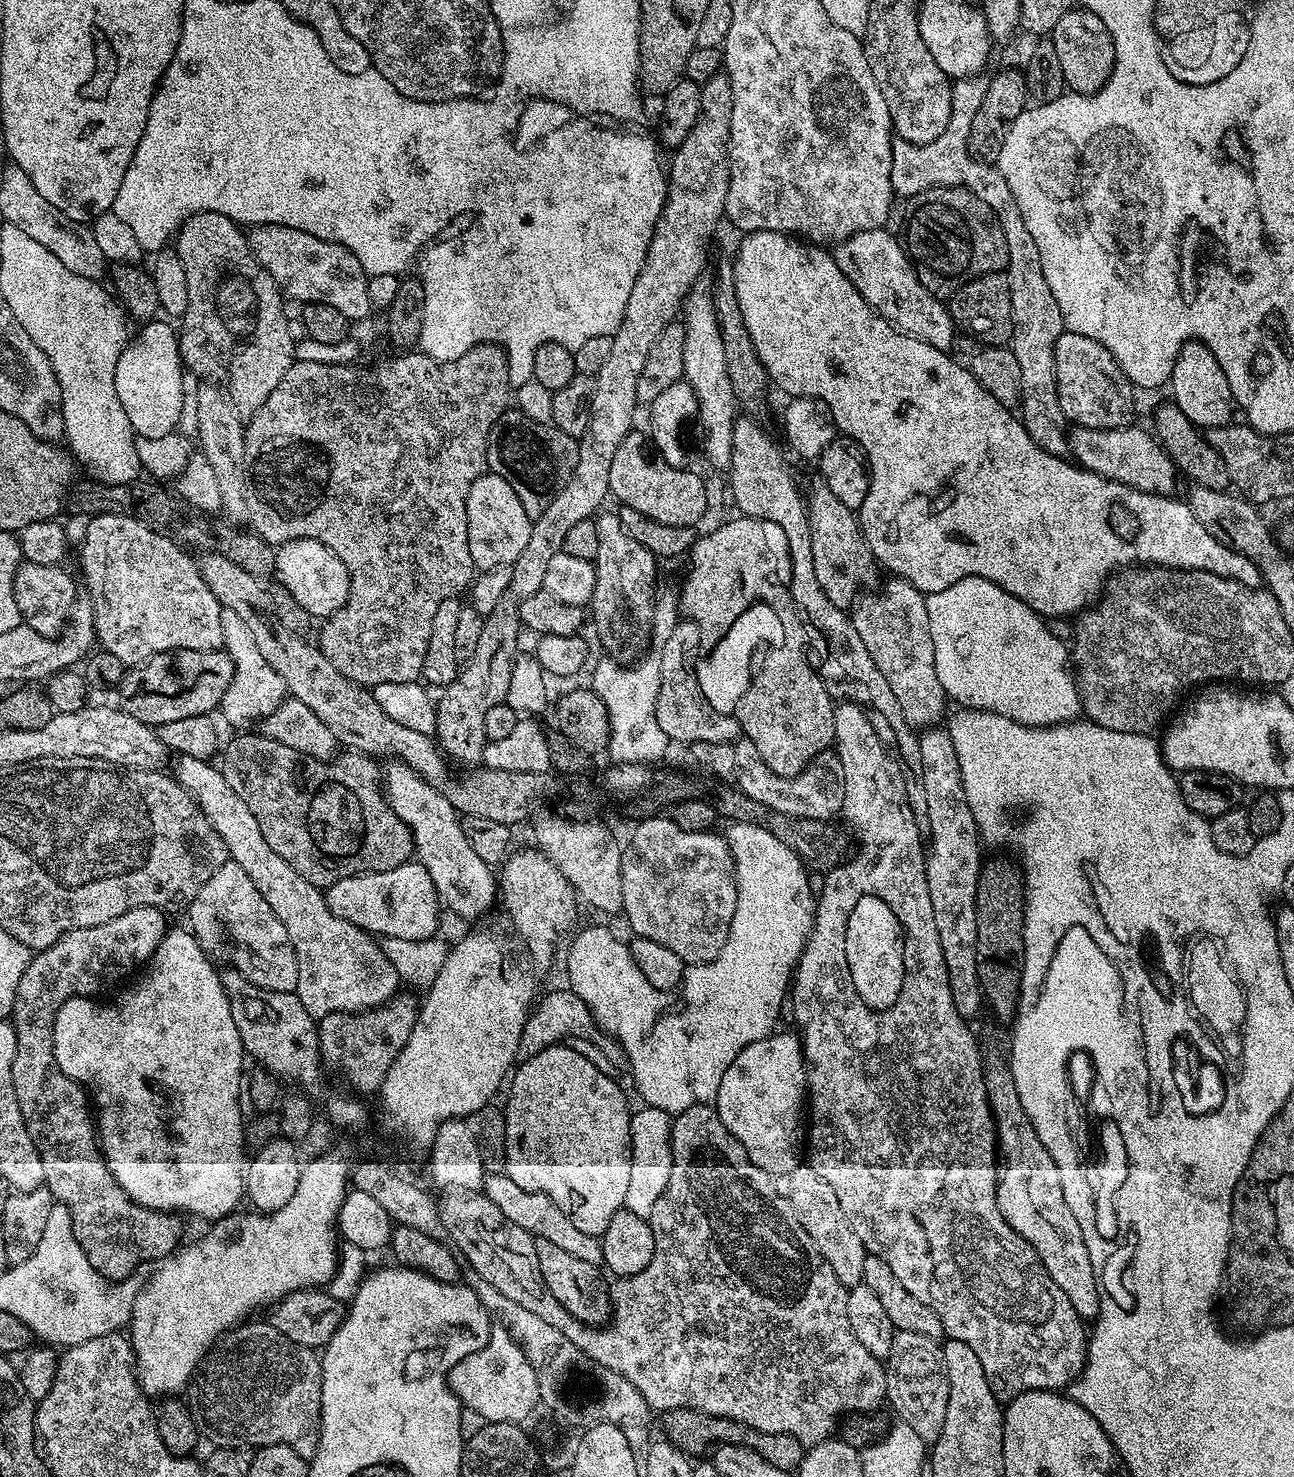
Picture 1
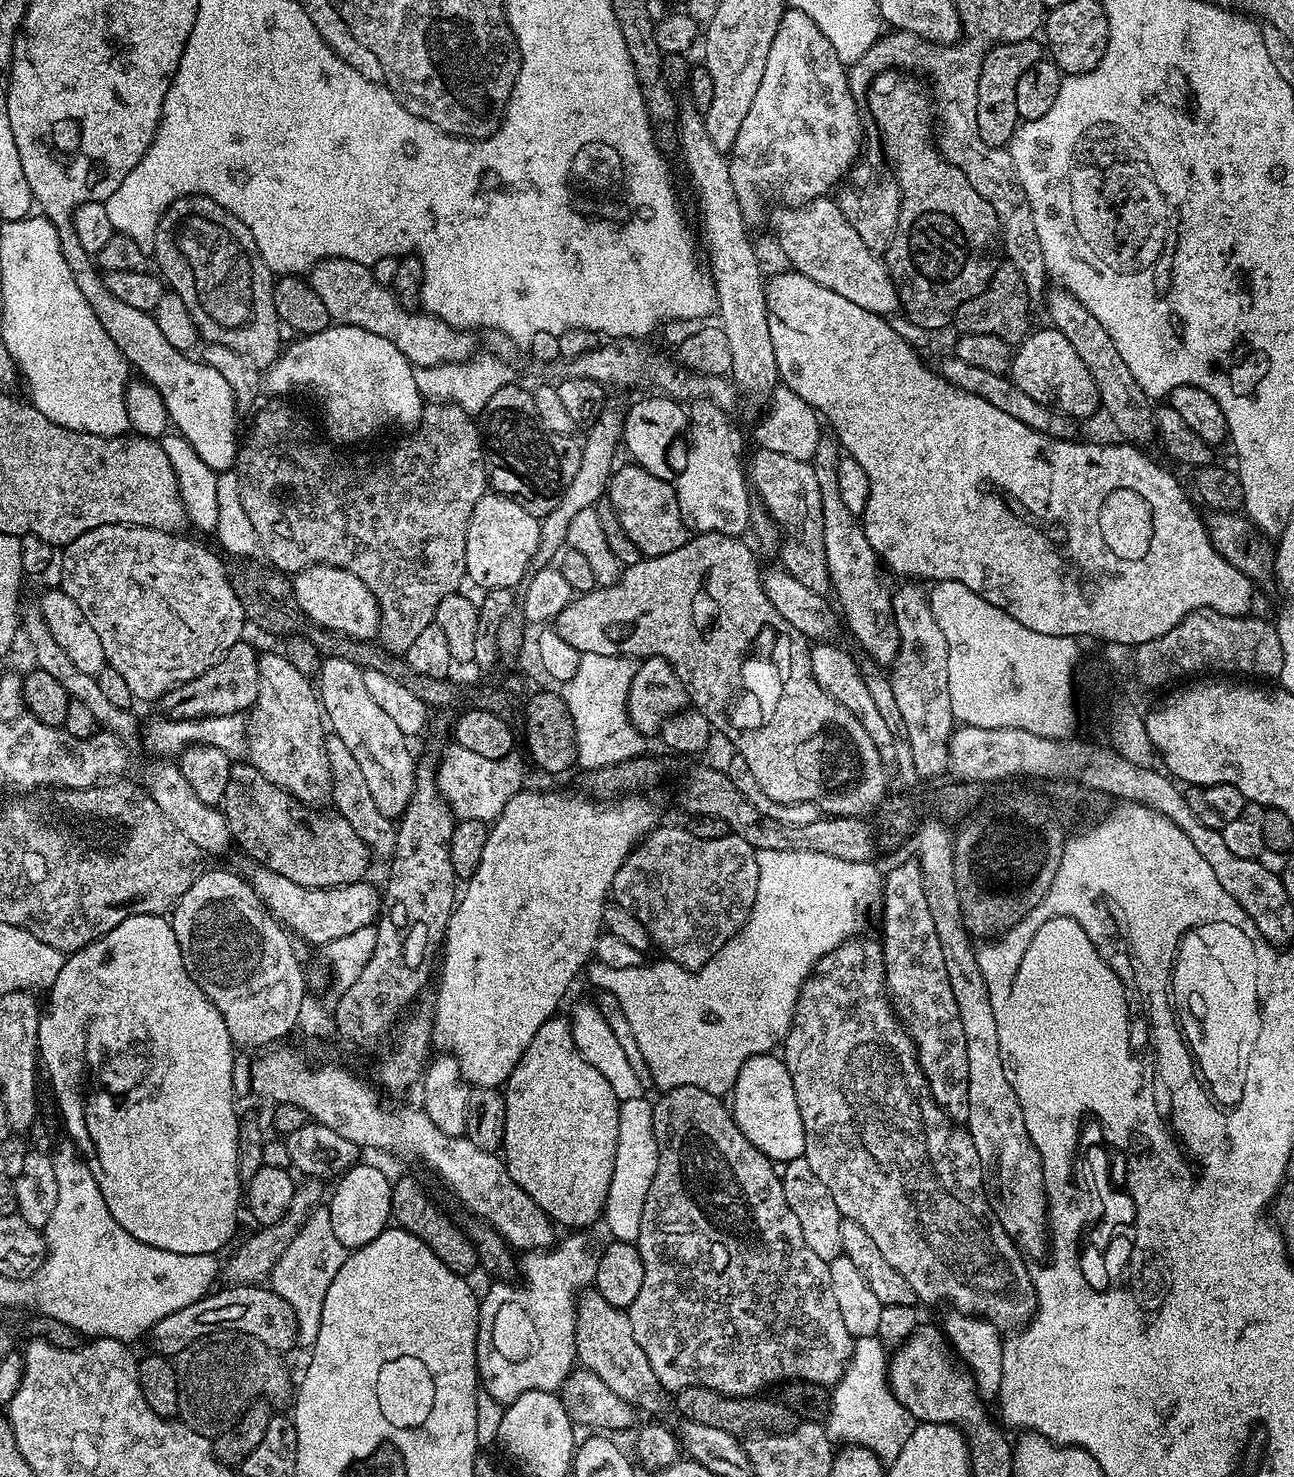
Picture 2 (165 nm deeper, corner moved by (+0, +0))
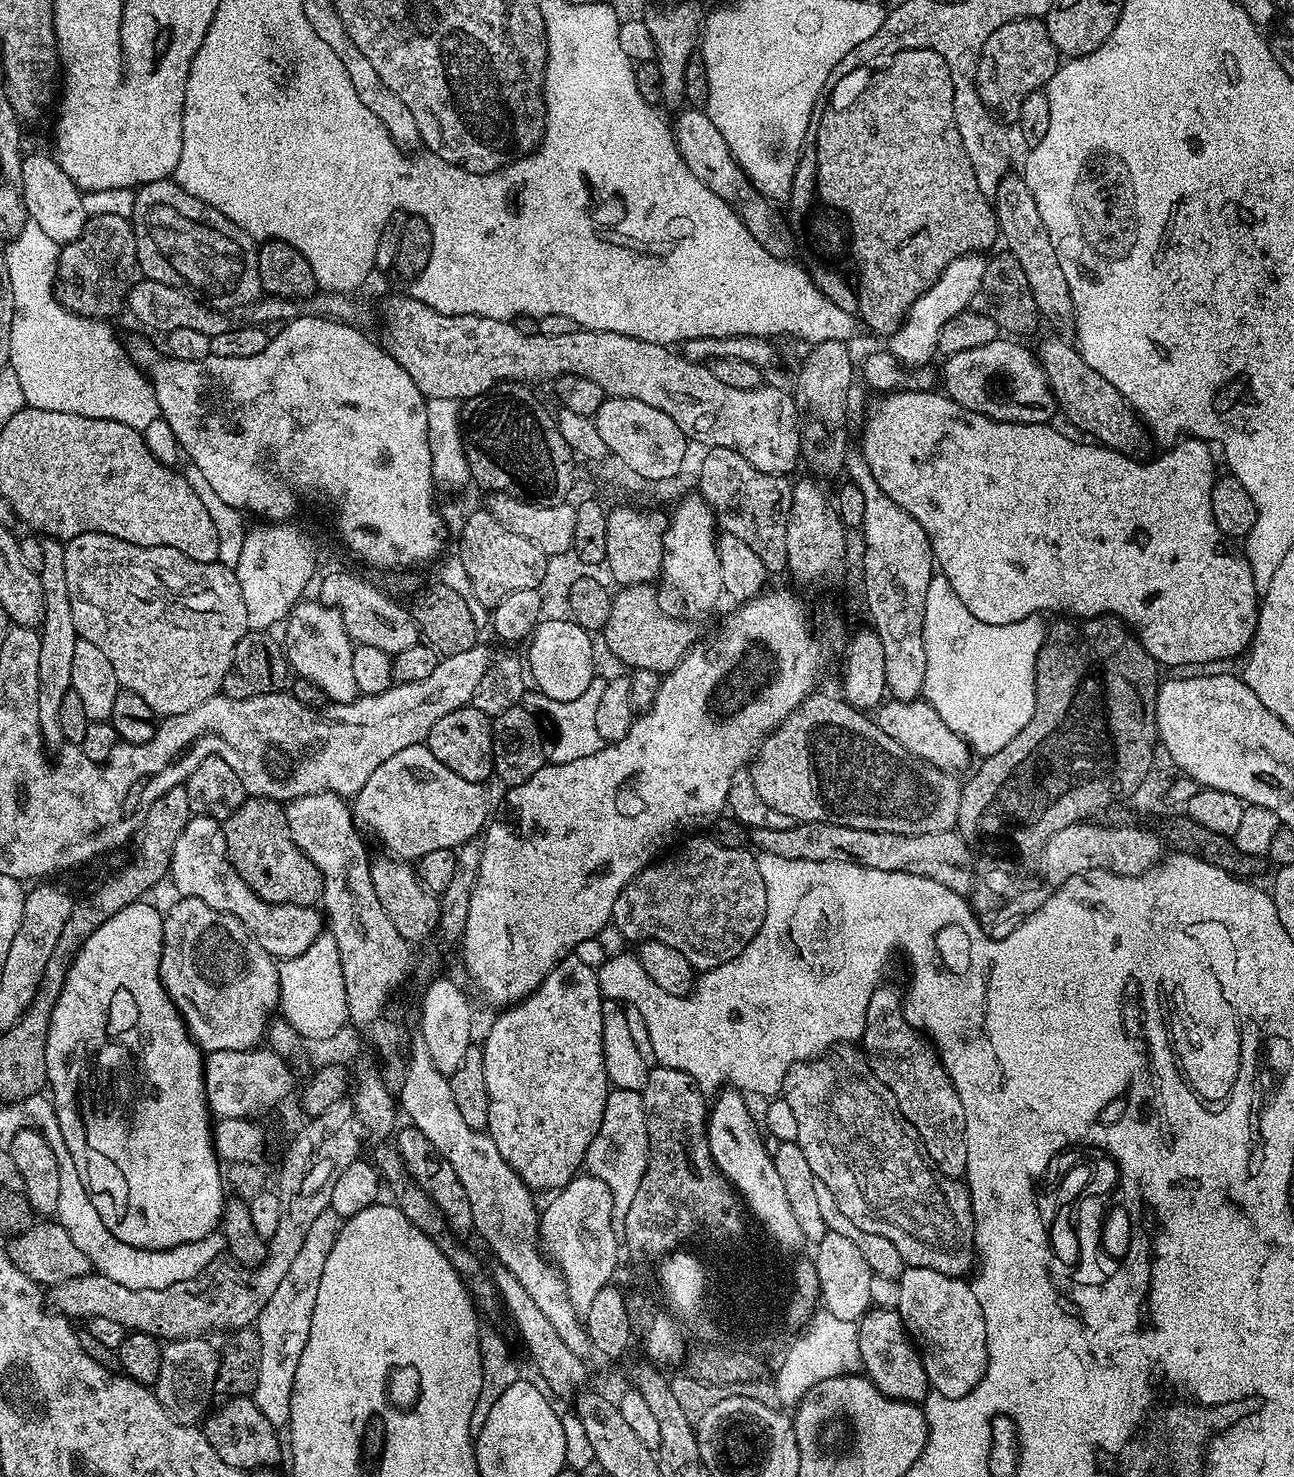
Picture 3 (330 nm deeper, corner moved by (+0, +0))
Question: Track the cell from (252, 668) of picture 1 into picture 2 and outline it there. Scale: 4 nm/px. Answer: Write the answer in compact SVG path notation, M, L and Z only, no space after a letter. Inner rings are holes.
M279 651L263 653L258 662L258 698L252 705L246 716L246 760L253 764L257 770L267 778L272 784L277 784L283 792L289 792L292 797L305 806L320 806L316 804L327 805L332 795L331 770L328 765L328 752L325 748L326 724L322 719L322 705L318 699L317 689L309 677L302 675L298 670Z

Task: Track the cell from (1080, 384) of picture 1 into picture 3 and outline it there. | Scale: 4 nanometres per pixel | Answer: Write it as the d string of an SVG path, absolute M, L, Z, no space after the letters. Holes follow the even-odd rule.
M1019 339L986 342L986 346L962 350L943 362L943 391L966 410L1011 424L1046 424L1053 419L1052 415L1057 415L1056 399L1040 365L1039 355Z

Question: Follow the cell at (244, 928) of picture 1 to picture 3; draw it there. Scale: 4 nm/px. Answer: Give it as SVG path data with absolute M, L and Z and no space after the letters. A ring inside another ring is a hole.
M180 896L177 904L172 904L163 913L164 925L162 926L162 958L160 959L160 981L164 983L164 988L172 998L172 1003L180 1009L180 1014L184 1018L184 1023L188 1027L189 1037L196 1041L196 1044L205 1052L220 1050L238 1050L246 1051L255 1049L261 1040L265 1037L272 1010L273 1012L279 1007L280 1003L280 983L278 982L279 965L268 951L258 945L257 940L244 923L239 922L238 918L229 914L229 912L216 911L212 906L206 906L193 896Z

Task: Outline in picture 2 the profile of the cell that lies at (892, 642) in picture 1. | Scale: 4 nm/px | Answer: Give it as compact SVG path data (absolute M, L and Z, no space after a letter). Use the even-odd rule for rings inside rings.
M824 438L810 461L814 478L818 478L818 490L822 494L822 542L826 546L830 588L833 593L836 591L835 603L843 623L844 620L848 623L853 638L864 647L861 649L877 664L888 666L896 657L896 646L900 639L896 622L892 618L893 589L890 584L888 588L880 573L882 561L866 538L863 523L854 514L850 514L850 509L842 502L842 494L838 494L836 467L841 455L837 441Z

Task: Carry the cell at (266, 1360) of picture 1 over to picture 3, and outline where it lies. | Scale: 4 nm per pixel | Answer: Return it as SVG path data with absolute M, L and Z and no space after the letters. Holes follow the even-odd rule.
M192 1336L188 1340L170 1340L163 1345L162 1367L158 1370L154 1391L169 1416L180 1424L199 1425L213 1407L212 1396L221 1353L217 1345L212 1345L210 1341L208 1338Z

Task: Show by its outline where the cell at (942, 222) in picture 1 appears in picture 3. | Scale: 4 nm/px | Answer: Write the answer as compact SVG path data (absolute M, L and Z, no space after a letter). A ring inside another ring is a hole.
M907 48L902 50L897 56L891 57L887 61L885 68L880 68L877 72L872 72L868 76L869 69L867 67L855 68L850 74L846 74L846 78L838 78L838 82L831 85L830 93L832 97L828 100L828 109L824 113L821 111L818 116L818 123L814 128L814 140L816 136L816 184L814 188L817 193L820 192L824 196L836 196L835 207L846 217L847 227L850 229L850 252L856 255L856 280L854 279L854 291L856 294L855 311L858 313L859 319L872 332L877 332L883 338L891 337L892 333L897 332L901 324L904 323L905 316L908 315L910 306L915 302L922 293L944 273L944 267L954 258L959 256L967 256L969 254L987 253L987 248L991 246L995 240L998 240L998 225L996 223L996 209L993 201L986 194L982 194L982 186L978 186L978 178L974 178L974 166L970 166L970 157L966 155L966 146L962 146L962 134L958 134L958 122L954 122L954 82L950 78L950 66L946 66L946 58L942 58L942 54L938 54L929 48Z

